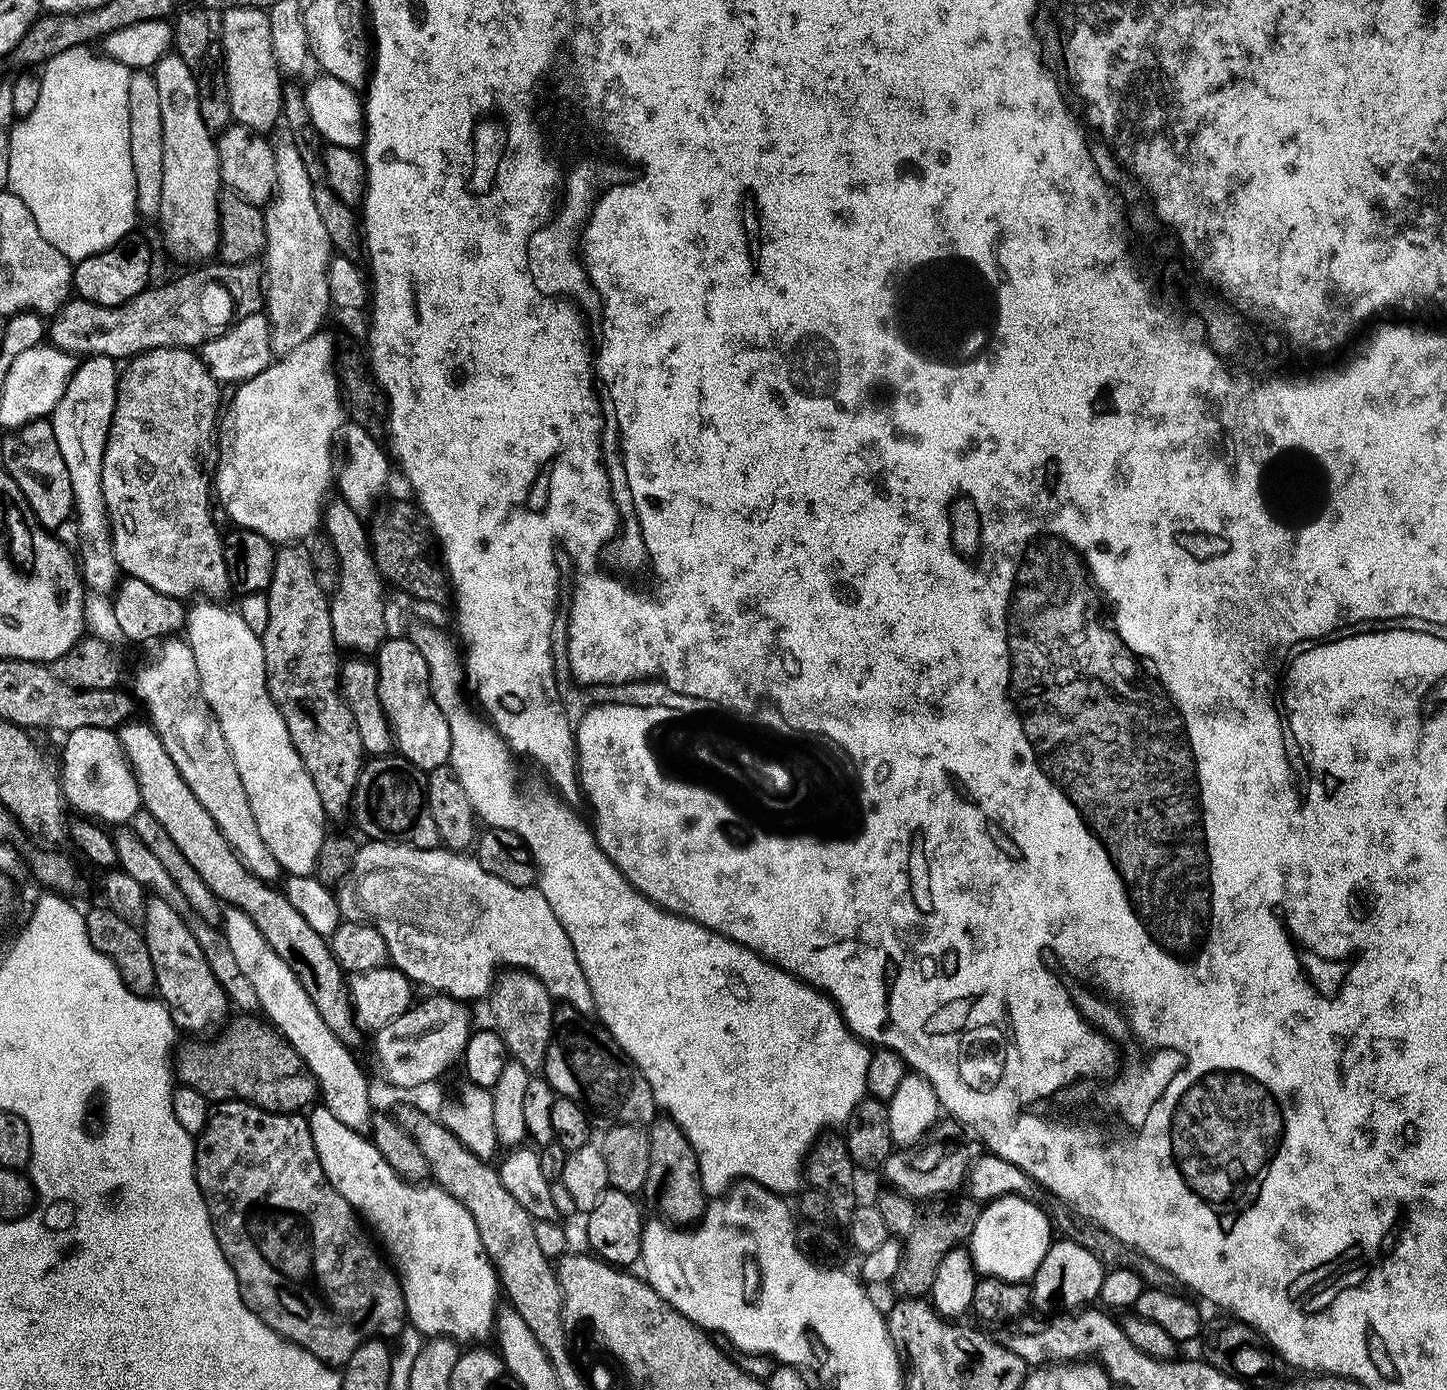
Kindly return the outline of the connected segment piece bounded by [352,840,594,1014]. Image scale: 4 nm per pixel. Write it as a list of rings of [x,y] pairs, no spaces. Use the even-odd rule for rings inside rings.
[[[368,840],[364,844],[361,843],[356,849],[352,865],[356,868],[356,900],[360,900],[360,904],[364,904],[364,896],[368,896],[368,900],[376,900],[376,904],[380,904],[380,912],[376,912],[376,916],[372,916],[368,923],[380,932],[380,936],[386,942],[389,961],[396,969],[403,972],[413,985],[425,984],[426,987],[432,988],[428,990],[433,993],[453,996],[460,1002],[471,1002],[470,1000],[476,1000],[479,996],[487,997],[497,981],[498,970],[507,966],[509,969],[524,969],[527,972],[532,972],[545,984],[549,994],[557,1001],[563,1002],[567,1007],[575,1008],[581,1014],[588,1014],[588,1012],[593,1011],[592,991],[586,982],[586,974],[582,974],[582,966],[578,966],[574,946],[570,942],[562,922],[558,922],[558,918],[554,918],[554,910],[550,910],[550,902],[546,902],[546,898],[540,893],[539,887],[519,888],[518,886],[510,886],[510,882],[502,882],[502,878],[494,878],[494,874],[482,870],[482,866],[476,861],[475,855],[465,854],[460,850],[445,850],[443,847],[411,848],[390,840]]]

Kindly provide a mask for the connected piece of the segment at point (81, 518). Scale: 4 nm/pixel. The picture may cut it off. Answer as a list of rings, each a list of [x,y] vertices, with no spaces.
[[[109,356],[87,357],[69,378],[61,396],[58,412],[68,416],[68,420],[62,421],[56,428],[58,446],[62,450],[62,458],[66,458],[74,490],[74,524],[76,520],[76,536],[80,539],[78,571],[91,591],[93,588],[96,592],[108,593],[117,587],[118,569],[112,549],[112,529],[108,526],[108,511],[100,485],[100,469],[104,462],[104,441],[112,429],[117,391],[117,361]]]

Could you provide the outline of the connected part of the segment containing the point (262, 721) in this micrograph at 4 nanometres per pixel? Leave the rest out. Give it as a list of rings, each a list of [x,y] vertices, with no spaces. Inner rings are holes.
[[[204,602],[200,612],[191,607],[186,612],[187,631],[196,632],[187,641],[198,666],[202,692],[222,726],[262,842],[287,875],[309,876],[315,871],[326,835],[320,796],[268,692],[259,635],[246,626],[239,611],[231,612],[218,604],[221,603]],[[199,616],[200,620],[196,620]]]

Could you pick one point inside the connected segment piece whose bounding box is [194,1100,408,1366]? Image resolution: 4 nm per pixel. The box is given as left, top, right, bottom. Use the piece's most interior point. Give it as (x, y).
(304, 1265)

